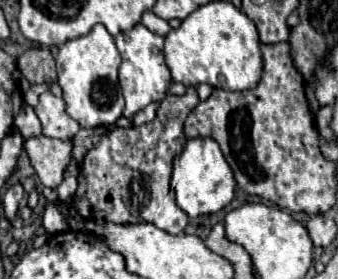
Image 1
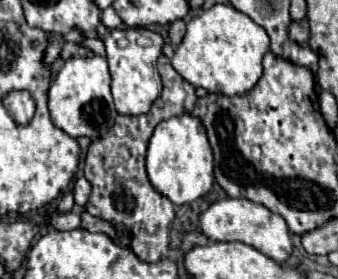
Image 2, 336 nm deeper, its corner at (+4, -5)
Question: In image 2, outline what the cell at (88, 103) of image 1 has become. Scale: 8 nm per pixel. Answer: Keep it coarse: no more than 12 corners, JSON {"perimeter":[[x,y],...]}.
{"perimeter":[[71,57],[49,89],[69,137],[97,139],[117,117],[105,57]]}

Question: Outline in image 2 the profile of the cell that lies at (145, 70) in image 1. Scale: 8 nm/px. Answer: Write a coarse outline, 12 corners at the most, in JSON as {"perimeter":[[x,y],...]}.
{"perimeter":[[149,29],[105,39],[121,115],[149,113],[161,93],[163,39]]}

